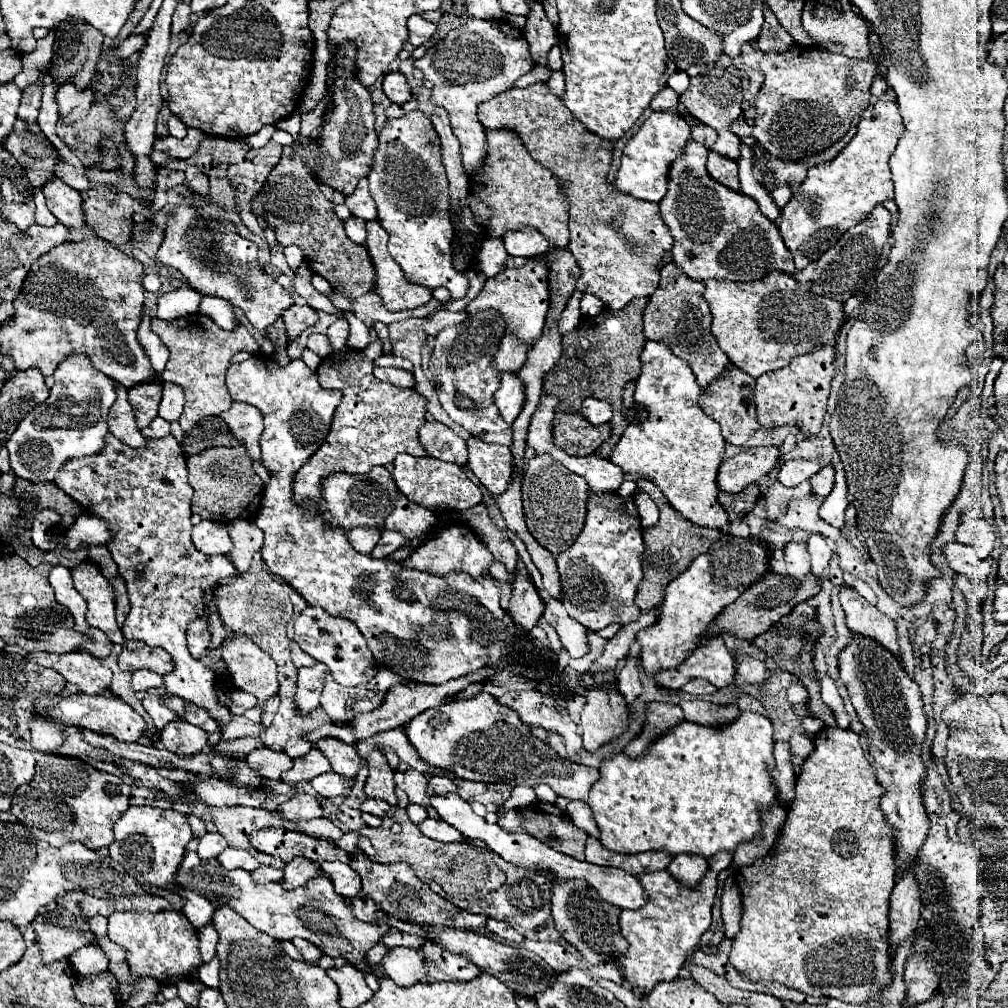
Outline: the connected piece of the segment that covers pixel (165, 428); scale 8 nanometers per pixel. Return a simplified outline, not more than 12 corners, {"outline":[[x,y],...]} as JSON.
{"outline":[[161,416],[141,430],[147,438],[163,438],[169,432],[169,422]]}

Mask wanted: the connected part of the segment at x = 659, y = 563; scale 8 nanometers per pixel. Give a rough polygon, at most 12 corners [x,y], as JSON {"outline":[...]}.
{"outline":[[657,502],[661,518],[643,530],[637,606],[653,610],[663,586],[721,536]]}

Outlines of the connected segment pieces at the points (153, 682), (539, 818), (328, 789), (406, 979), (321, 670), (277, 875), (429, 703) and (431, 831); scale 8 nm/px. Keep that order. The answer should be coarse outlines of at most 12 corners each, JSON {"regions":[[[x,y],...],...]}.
{"regions":[[[133,672],[131,690],[151,690],[163,686],[163,676]],[[535,802],[509,810],[499,826],[541,842],[559,834],[553,848],[583,858],[587,832],[555,804]],[[335,772],[315,776],[311,786],[333,800],[343,794],[345,780]],[[391,948],[379,964],[399,986],[425,978],[413,948]],[[323,662],[299,668],[297,706],[311,712],[329,670]],[[259,866],[251,872],[259,884],[281,882],[283,870]],[[479,670],[439,686],[397,684],[385,702],[349,724],[327,724],[305,736],[347,744],[405,726],[497,670]],[[427,818],[419,830],[441,842],[463,842],[443,820]]]}

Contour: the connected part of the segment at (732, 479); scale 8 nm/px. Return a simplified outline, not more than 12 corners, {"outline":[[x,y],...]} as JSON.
{"outline":[[757,446],[721,464],[717,488],[731,494],[769,474],[781,454]]}

